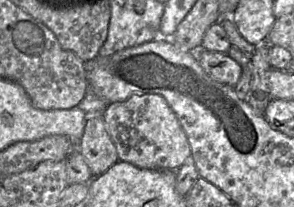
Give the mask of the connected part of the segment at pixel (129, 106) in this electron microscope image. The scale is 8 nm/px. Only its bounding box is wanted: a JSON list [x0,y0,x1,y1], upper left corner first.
[103,94,191,170]

